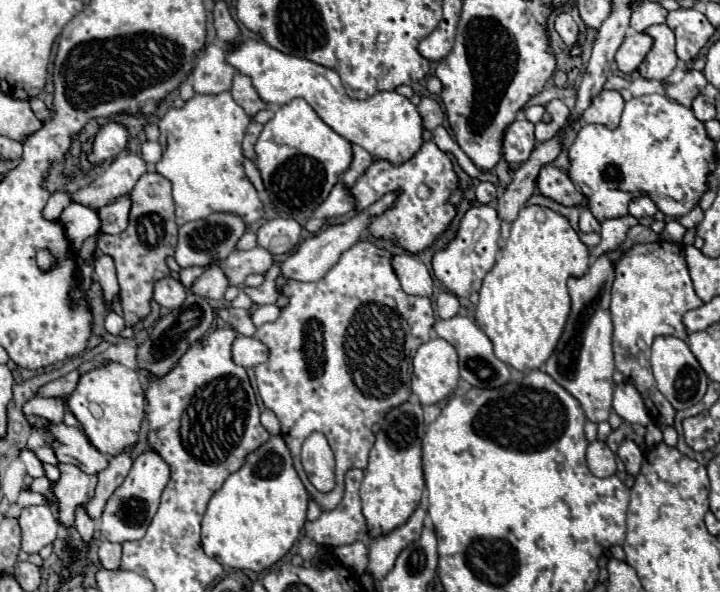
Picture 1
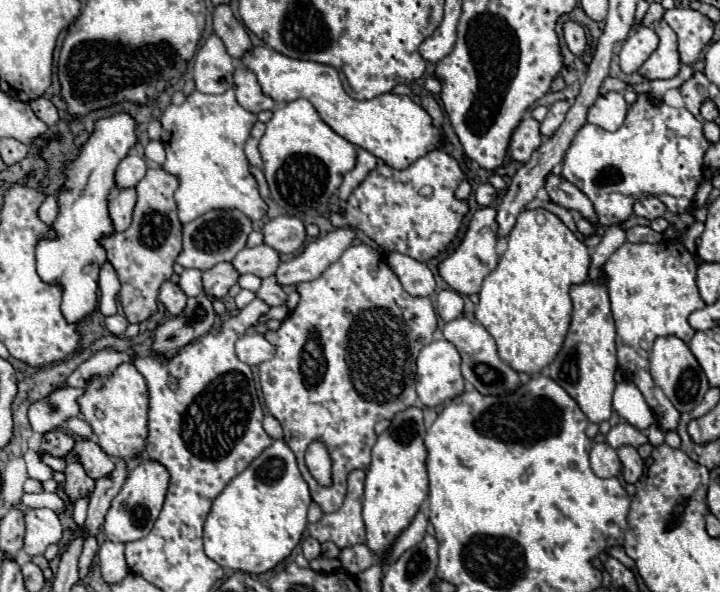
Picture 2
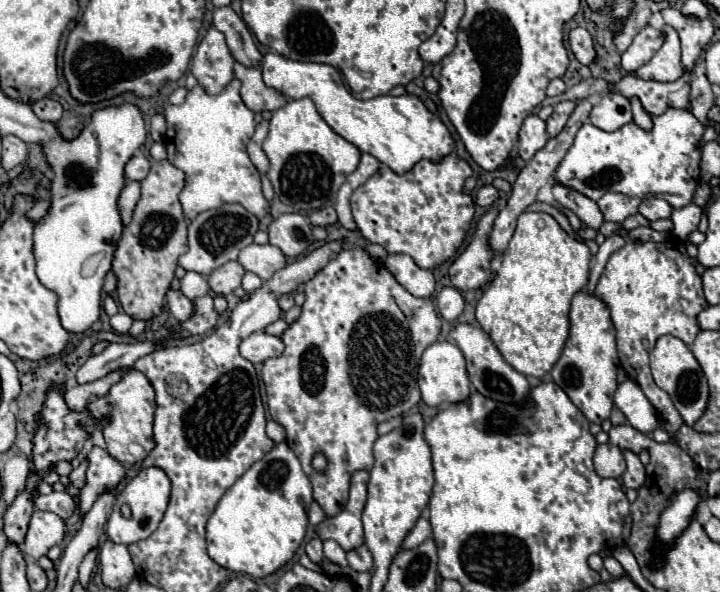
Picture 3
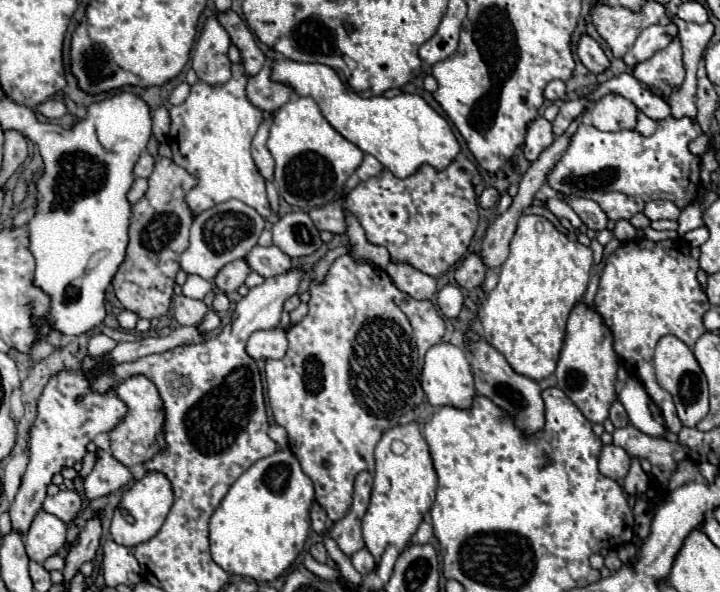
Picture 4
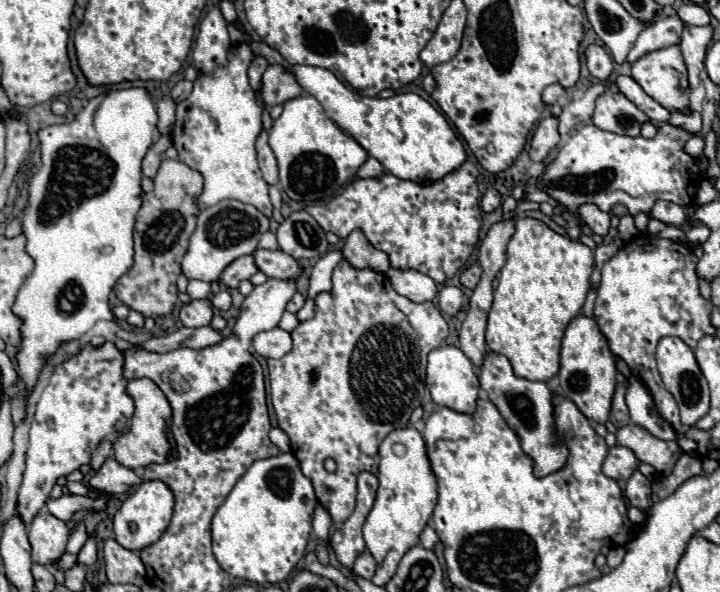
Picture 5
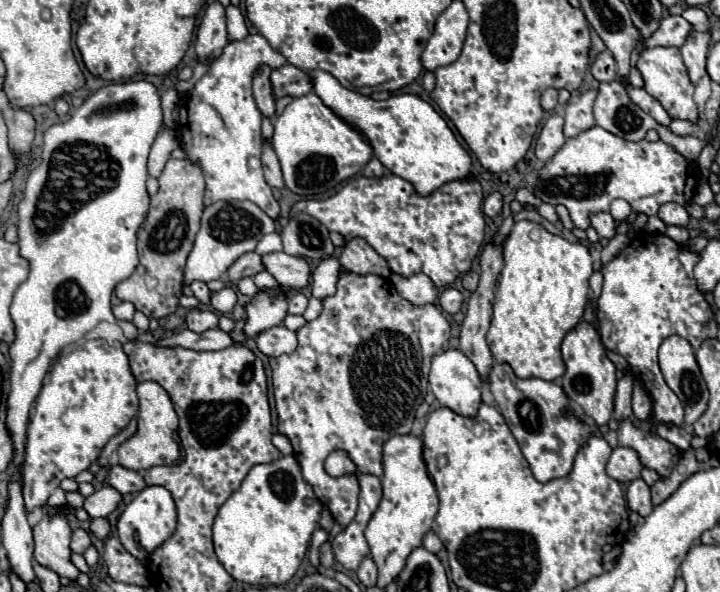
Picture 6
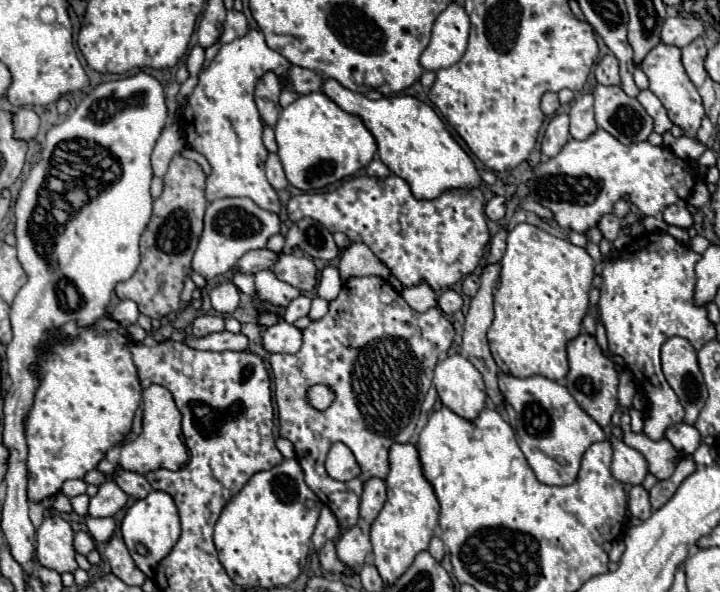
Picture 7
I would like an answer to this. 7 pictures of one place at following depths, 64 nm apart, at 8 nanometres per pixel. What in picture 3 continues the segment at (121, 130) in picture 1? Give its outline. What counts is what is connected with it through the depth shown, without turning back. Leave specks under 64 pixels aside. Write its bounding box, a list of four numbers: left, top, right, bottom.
[24,104,144,332]

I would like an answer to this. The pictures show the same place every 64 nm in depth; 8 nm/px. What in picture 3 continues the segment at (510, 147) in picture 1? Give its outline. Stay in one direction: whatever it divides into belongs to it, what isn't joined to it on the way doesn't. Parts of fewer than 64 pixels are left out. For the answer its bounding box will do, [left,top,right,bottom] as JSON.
[516,114,548,160]

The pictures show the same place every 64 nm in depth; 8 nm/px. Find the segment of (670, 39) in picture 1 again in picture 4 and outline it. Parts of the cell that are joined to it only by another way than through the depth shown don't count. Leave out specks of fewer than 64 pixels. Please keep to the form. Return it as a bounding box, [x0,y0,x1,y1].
[632,36,684,96]

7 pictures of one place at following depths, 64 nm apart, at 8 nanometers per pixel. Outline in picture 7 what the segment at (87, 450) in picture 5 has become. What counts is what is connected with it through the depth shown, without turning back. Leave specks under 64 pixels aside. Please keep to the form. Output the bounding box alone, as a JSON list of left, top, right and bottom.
[26,322,142,502]

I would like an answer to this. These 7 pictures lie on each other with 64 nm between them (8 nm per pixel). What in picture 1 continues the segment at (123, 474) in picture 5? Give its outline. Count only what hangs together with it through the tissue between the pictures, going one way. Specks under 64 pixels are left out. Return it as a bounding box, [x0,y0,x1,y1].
[26,416,108,540]

